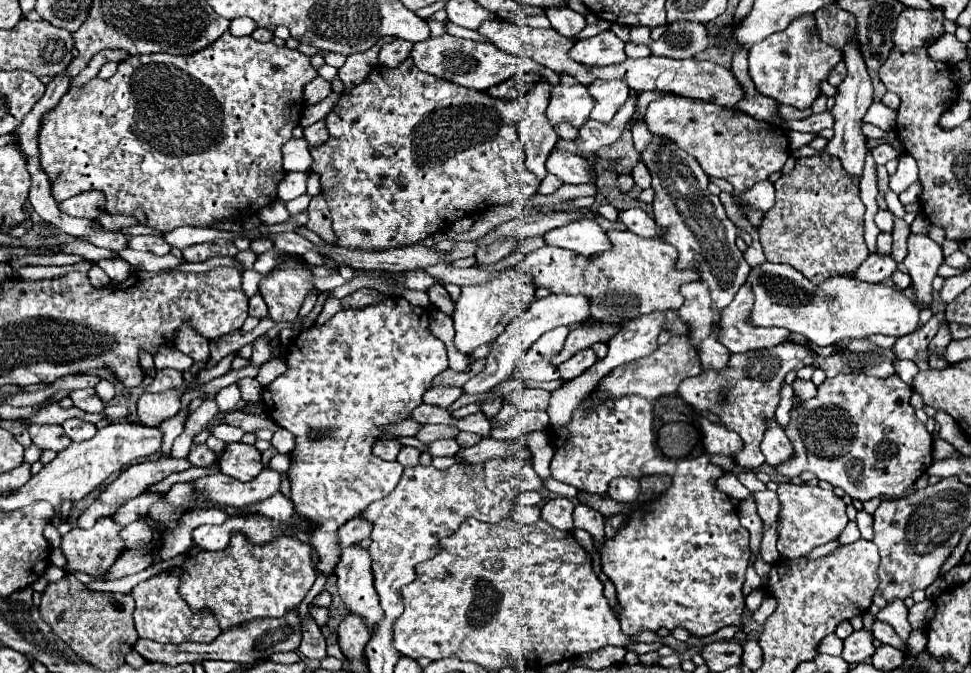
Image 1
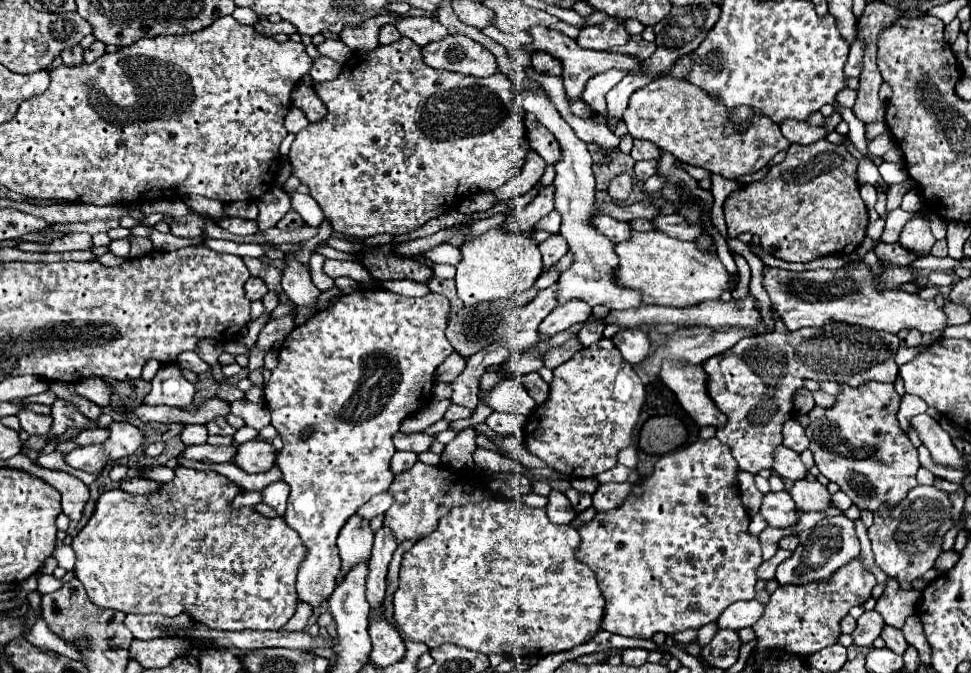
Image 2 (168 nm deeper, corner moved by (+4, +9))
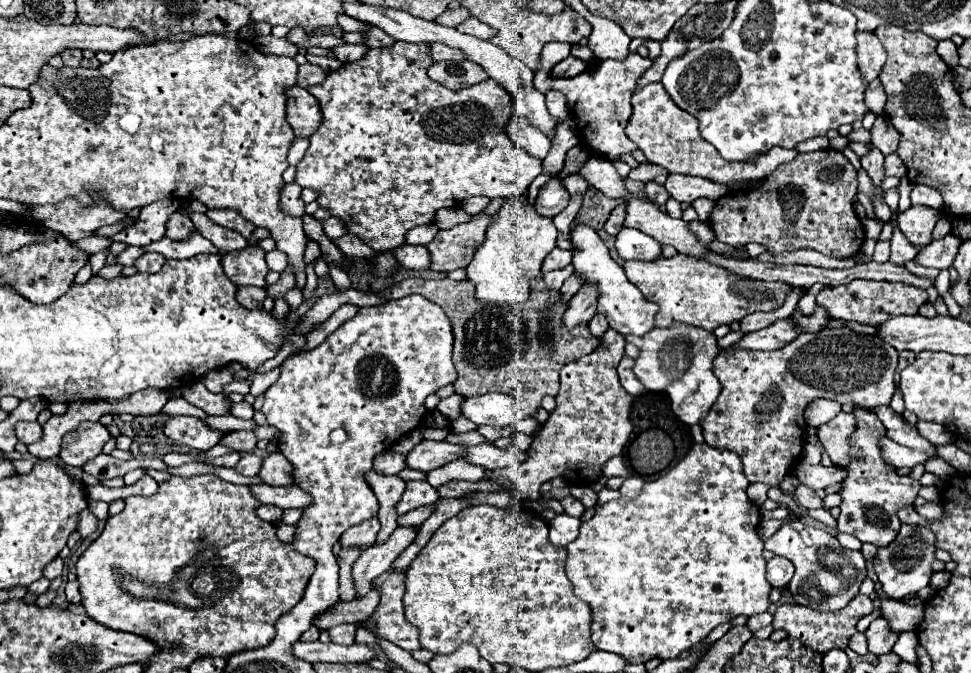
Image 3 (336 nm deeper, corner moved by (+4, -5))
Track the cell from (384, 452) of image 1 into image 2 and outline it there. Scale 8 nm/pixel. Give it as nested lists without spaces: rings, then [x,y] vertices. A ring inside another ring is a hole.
[[[398,432],[394,436],[396,450],[408,450],[414,454],[428,452],[432,442],[434,442],[434,436],[430,436],[430,434],[402,434],[402,432]]]

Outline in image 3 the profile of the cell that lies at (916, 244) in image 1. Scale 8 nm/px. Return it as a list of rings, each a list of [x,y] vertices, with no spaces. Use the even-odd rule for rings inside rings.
[[[910,206],[906,212],[898,214],[898,224],[908,242],[922,250],[932,242],[934,224],[940,218],[940,210],[930,206]]]

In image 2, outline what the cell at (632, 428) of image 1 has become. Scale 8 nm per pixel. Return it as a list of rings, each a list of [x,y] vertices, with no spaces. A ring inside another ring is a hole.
[[[602,338],[600,342],[576,352],[568,362],[554,370],[548,400],[536,406],[536,410],[532,410],[532,414],[526,418],[524,446],[530,454],[542,458],[556,472],[562,472],[570,478],[596,478],[598,474],[616,466],[618,452],[632,444],[632,430],[638,424],[644,398],[644,384],[636,376],[634,368],[624,362],[610,338]]]

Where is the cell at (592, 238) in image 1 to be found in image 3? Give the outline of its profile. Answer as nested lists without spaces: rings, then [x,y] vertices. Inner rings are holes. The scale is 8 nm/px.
[[[622,228],[616,236],[616,250],[622,260],[654,260],[660,256],[660,242],[640,230]]]

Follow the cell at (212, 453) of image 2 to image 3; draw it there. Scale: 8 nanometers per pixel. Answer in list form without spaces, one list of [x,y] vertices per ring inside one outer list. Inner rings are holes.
[[[244,454],[240,458],[240,462],[234,466],[234,470],[238,474],[244,474],[244,476],[256,476],[256,472],[260,470],[260,464],[262,464],[262,456],[258,456],[258,454]]]

